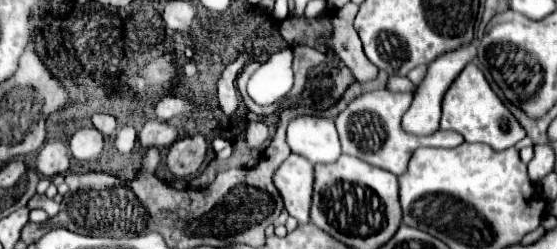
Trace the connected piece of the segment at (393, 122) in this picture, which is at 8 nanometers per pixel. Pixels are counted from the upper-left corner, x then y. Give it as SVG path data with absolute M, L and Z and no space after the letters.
M388 89L362 93L356 99L352 99L348 103L348 107L342 113L338 113L334 119L338 135L340 135L342 151L346 155L358 157L374 167L386 169L394 175L402 175L402 173L406 173L408 161L418 147L458 147L460 143L464 143L462 135L456 131L440 129L426 137L406 133L400 125L400 119L408 111L410 103L412 103L412 93L392 93Z

